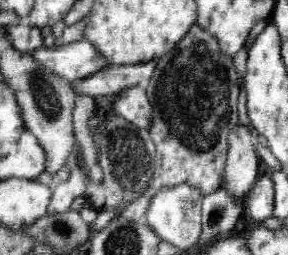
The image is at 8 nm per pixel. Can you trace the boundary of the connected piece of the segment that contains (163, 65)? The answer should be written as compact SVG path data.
M197 22L192 24L177 45L160 57L153 77L146 86L146 95L153 111L150 127L146 132L152 138L156 148L150 185L144 195L137 197L135 202L131 202L118 215L119 217L129 221L145 219L151 196L163 186L188 184L193 188L198 188L204 197L220 189L229 148L229 130L239 124L237 97L240 90L237 84L240 80L233 65L233 57L223 53L219 41L207 30L201 28Z

